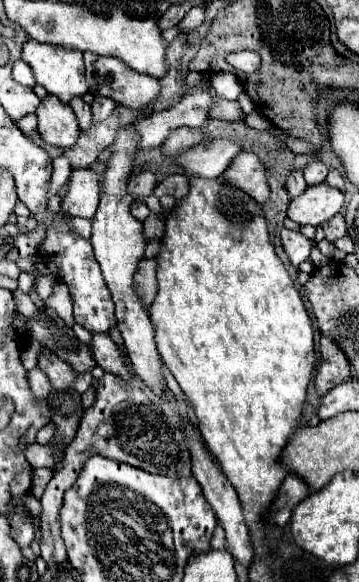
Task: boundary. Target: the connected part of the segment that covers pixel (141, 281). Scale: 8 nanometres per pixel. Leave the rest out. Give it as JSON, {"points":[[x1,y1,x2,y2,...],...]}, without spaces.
{"points":[[144,258,134,274,134,290,144,300,146,306,152,304,156,296,156,258]]}

